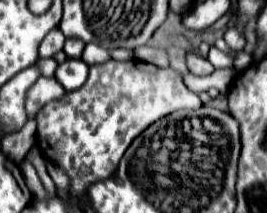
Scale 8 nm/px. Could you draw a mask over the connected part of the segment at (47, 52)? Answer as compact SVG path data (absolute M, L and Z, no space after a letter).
M58 27L52 29L52 31L48 33L48 37L42 39L42 45L40 45L40 57L52 57L54 53L62 51L64 41L66 41L66 37L62 35L62 31L60 31Z

